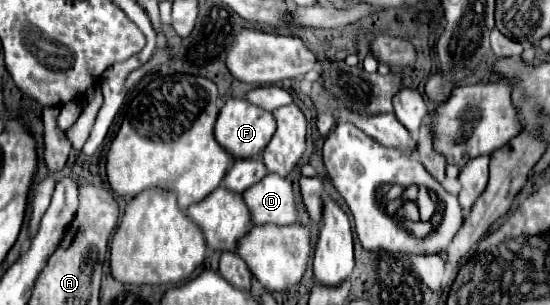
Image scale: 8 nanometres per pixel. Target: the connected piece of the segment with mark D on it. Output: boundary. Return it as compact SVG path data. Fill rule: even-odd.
M268 173L256 187L242 193L254 225L296 223L296 201L292 183L276 173Z

